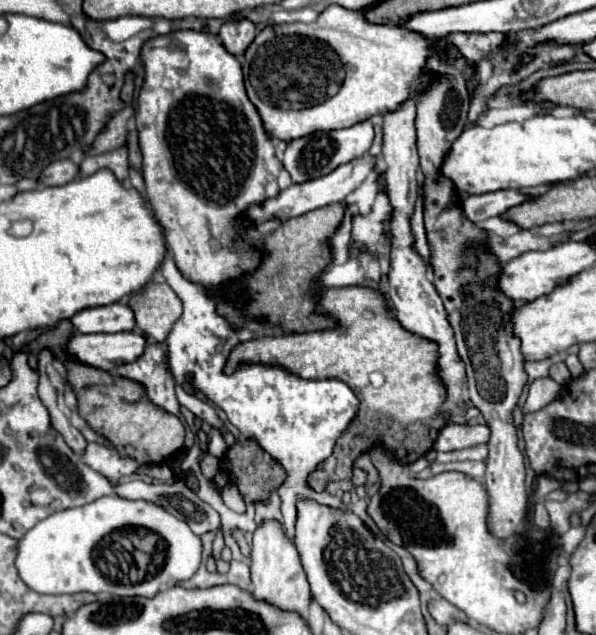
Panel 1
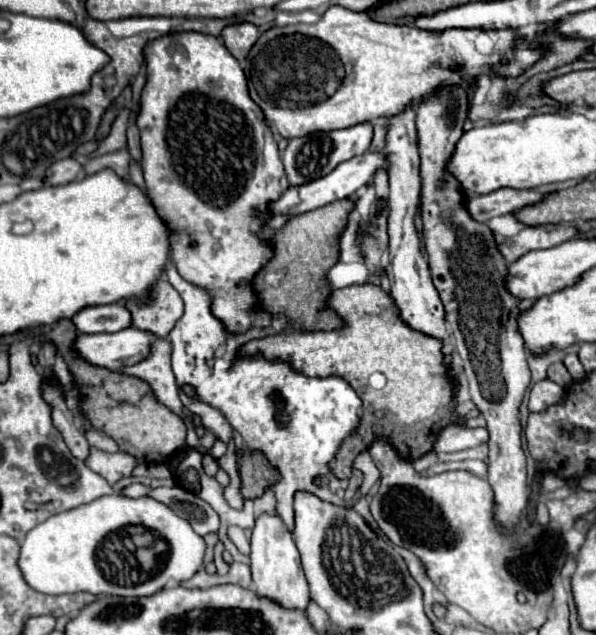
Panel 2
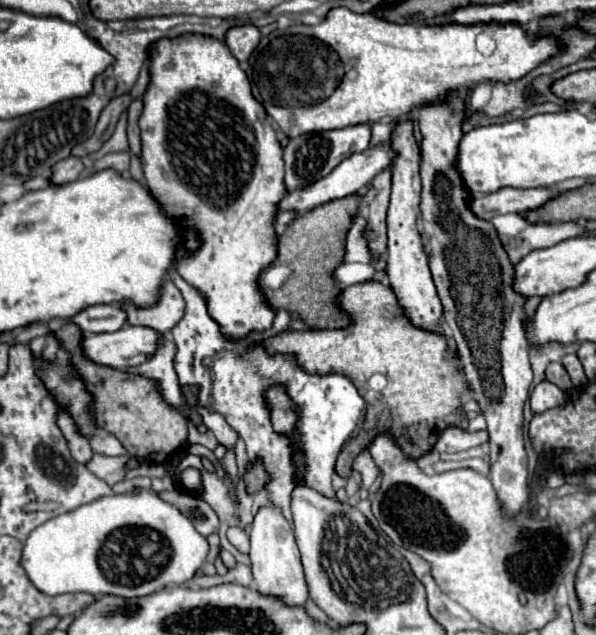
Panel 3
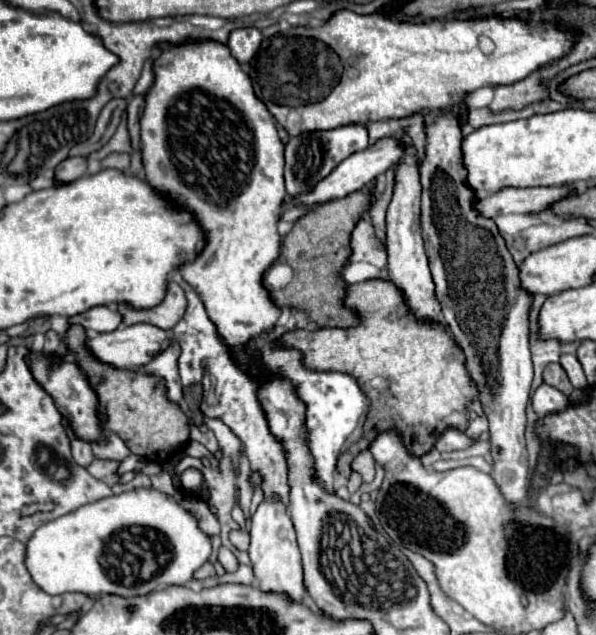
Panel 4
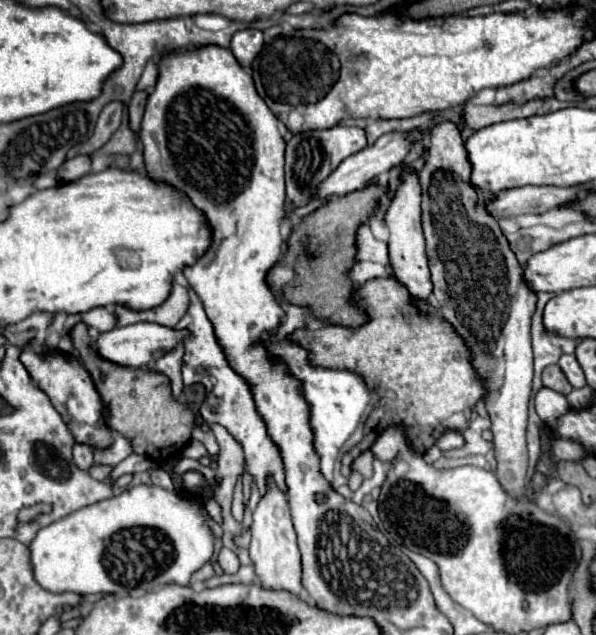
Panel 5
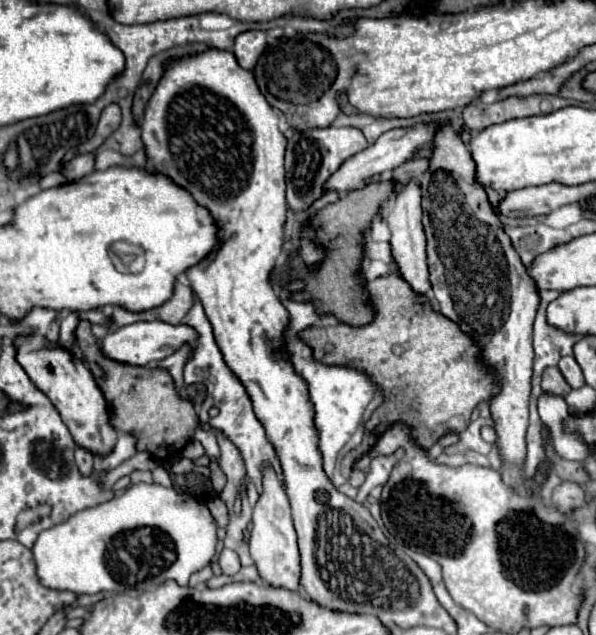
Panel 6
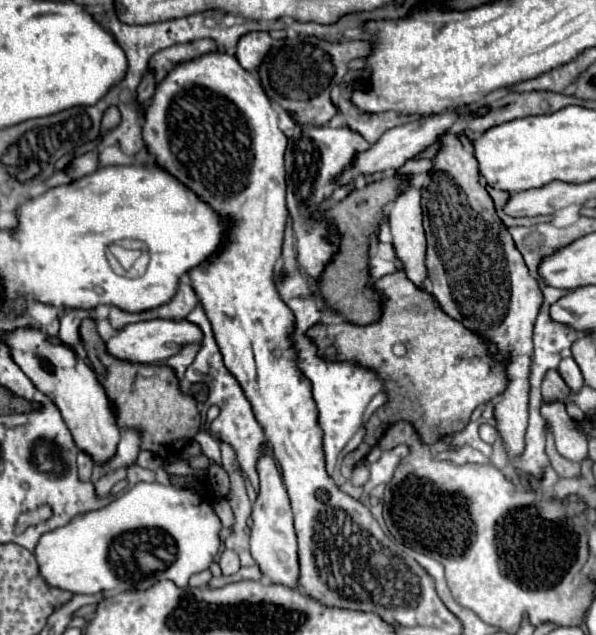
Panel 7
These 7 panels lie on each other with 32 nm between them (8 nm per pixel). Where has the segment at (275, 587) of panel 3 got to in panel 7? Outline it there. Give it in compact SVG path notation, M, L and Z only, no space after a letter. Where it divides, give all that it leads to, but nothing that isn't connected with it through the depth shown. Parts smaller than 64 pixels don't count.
M268 444L258 458L256 464L258 478L260 478L260 492L256 502L252 504L252 534L250 534L250 552L256 564L260 566L262 574L272 580L274 584L284 584L296 588L298 584L298 550L296 550L296 534L292 524L292 510L286 486L282 482L282 472L278 462L272 458Z

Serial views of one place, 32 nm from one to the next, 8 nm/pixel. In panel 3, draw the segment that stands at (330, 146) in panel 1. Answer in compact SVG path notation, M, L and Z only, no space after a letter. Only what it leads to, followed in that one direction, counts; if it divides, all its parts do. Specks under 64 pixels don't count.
M356 124L346 126L340 130L328 130L328 132L314 132L314 134L302 134L298 138L290 138L288 146L284 148L284 162L286 162L286 190L302 190L304 186L310 186L312 182L328 176L342 160L350 158L356 152L364 152L370 144L370 126L368 124Z

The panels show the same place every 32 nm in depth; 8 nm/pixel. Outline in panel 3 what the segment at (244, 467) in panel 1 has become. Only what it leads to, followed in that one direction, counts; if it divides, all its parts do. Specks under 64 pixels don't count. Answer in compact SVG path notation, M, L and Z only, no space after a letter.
M260 464L250 466L250 470L246 472L246 484L248 484L248 492L262 490L266 482L268 482L268 474L264 472L264 468L262 468Z

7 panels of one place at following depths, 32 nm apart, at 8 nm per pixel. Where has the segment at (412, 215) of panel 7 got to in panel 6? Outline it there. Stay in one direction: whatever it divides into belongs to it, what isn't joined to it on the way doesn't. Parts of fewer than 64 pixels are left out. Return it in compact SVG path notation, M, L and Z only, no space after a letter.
M408 182L386 208L384 218L392 232L392 256L398 264L398 272L404 280L420 294L426 294L430 288L428 282L428 266L426 266L426 236L422 228L422 208L420 208L420 188L414 182Z

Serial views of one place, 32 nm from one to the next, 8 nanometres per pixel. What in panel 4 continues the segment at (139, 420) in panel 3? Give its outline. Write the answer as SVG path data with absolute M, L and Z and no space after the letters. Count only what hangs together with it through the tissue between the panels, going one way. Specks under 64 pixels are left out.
M78 324L68 326L64 336L68 338L70 350L76 354L76 362L86 372L94 392L98 394L102 426L110 432L116 432L128 444L132 454L142 456L144 460L164 460L172 448L188 444L190 418L176 402L168 400L162 378L142 370L118 370L110 364L98 362L98 358L86 350L86 330L82 330Z

